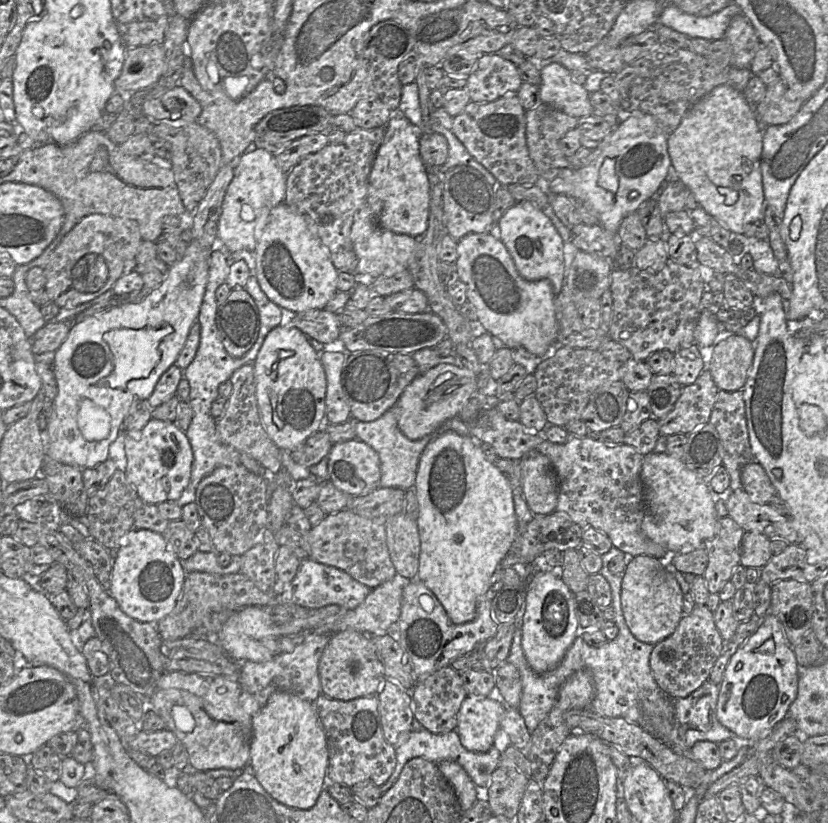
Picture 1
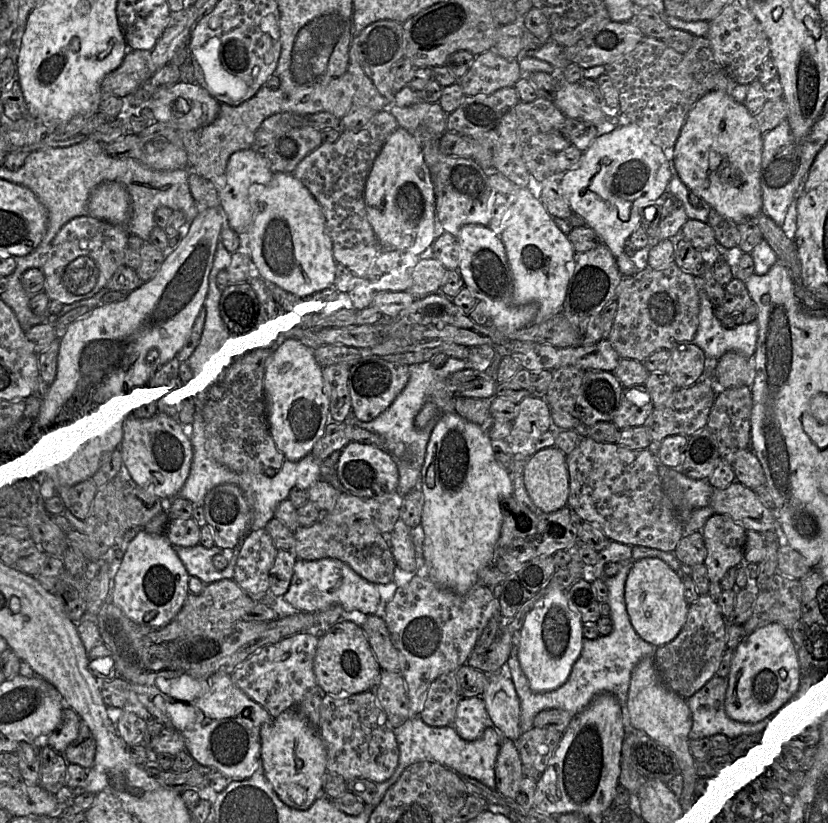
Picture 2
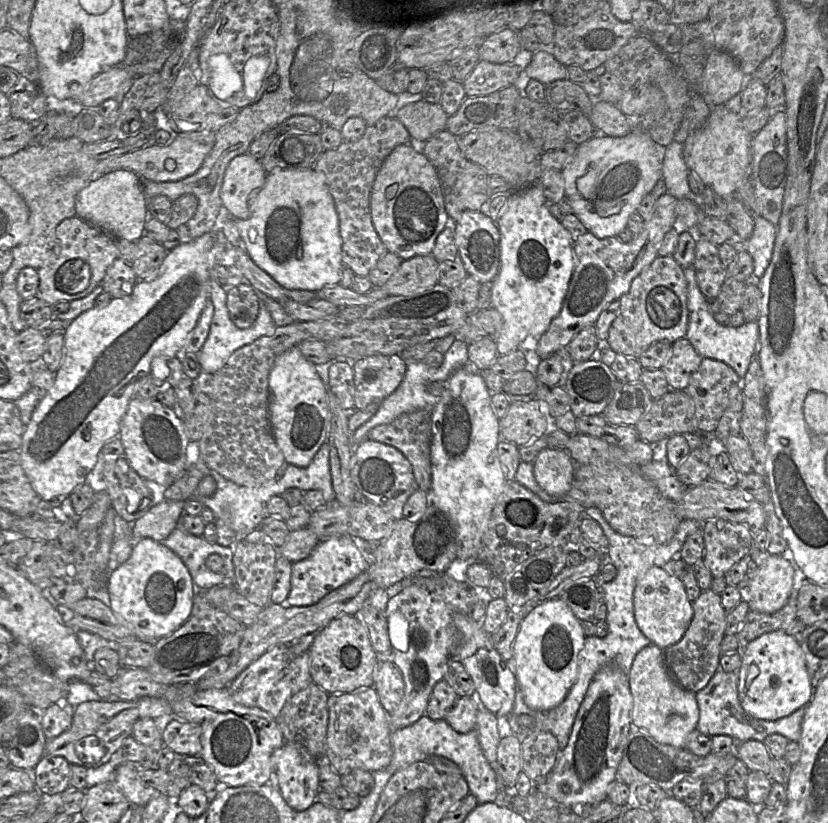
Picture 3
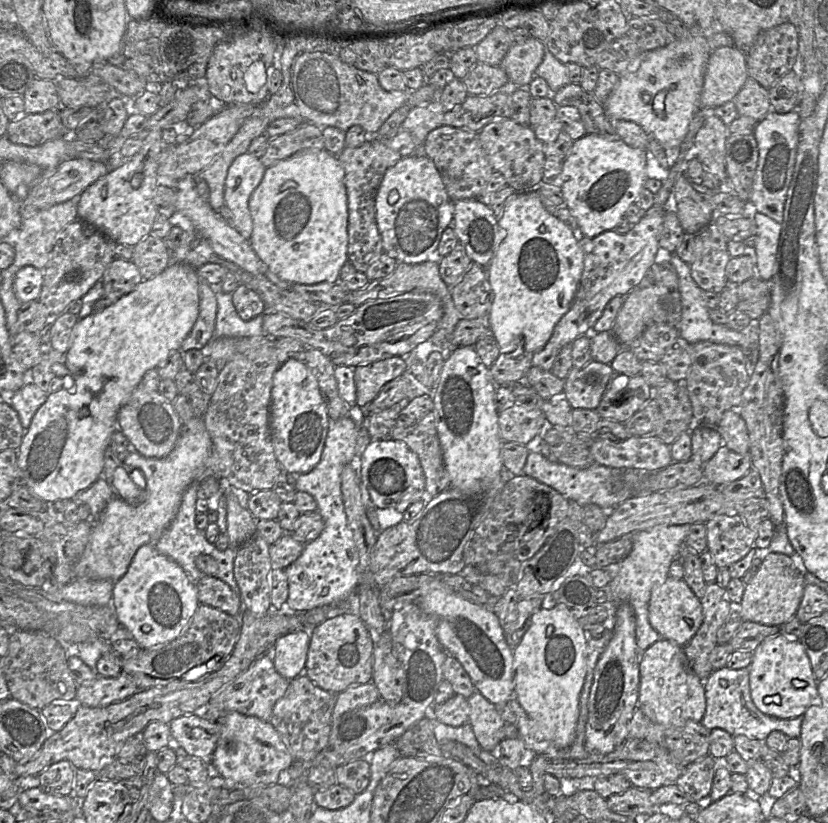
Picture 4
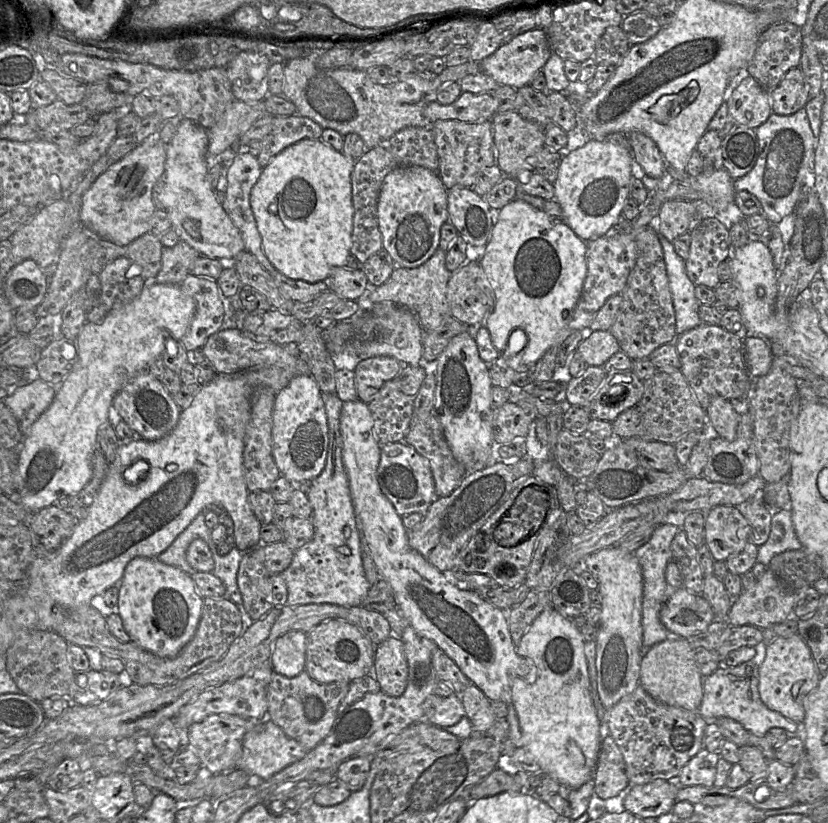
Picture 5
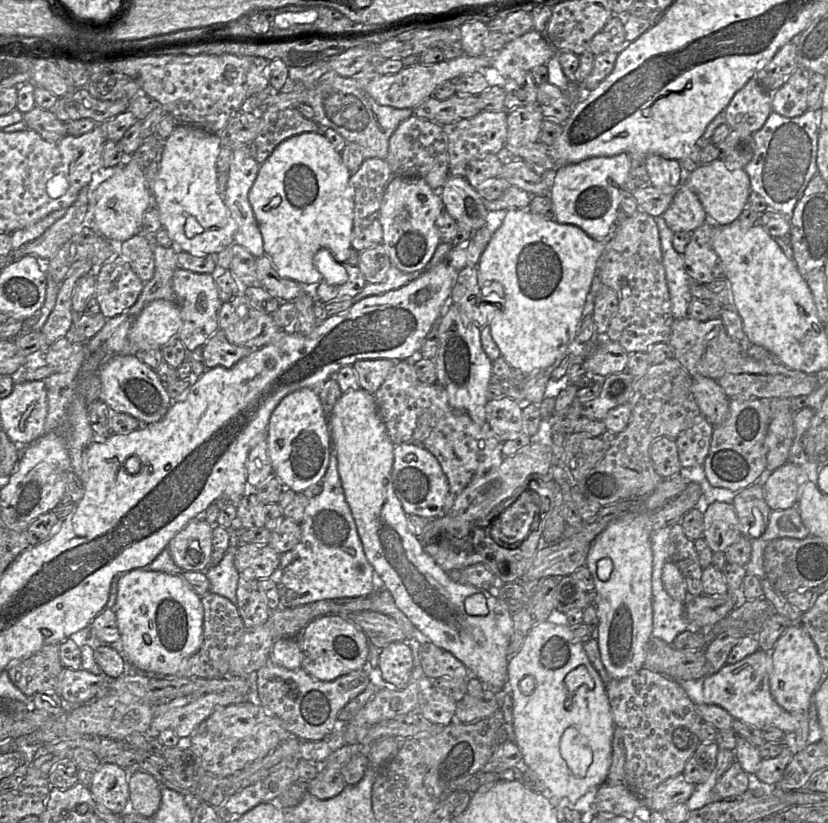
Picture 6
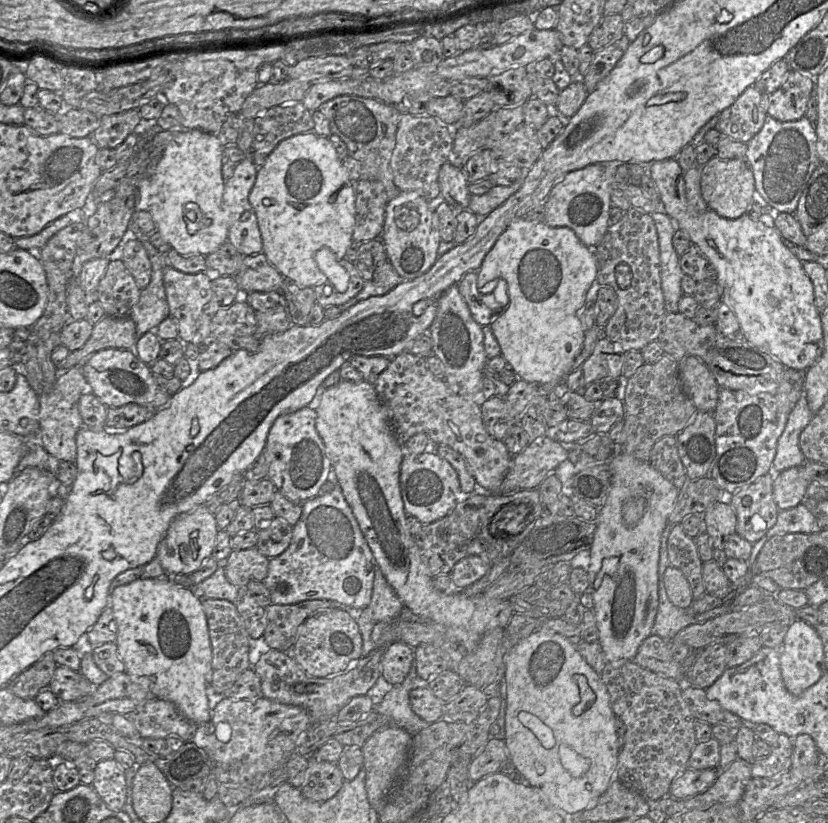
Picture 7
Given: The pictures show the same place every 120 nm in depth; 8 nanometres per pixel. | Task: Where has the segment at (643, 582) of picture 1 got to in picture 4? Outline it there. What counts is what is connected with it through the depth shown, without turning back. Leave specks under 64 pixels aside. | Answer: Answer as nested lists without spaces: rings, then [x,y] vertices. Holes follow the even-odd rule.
[[[671,576],[652,589],[648,612],[649,622],[660,636],[681,647],[691,640],[703,622],[700,599],[694,595],[685,581]]]

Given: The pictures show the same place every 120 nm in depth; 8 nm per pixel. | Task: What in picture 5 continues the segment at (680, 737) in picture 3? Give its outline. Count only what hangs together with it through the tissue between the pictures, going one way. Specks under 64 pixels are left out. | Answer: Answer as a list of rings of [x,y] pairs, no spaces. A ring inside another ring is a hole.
[[[670,634],[670,638],[650,647],[642,657],[640,664],[639,684],[654,699],[675,707],[690,711],[698,711],[703,698],[703,675],[700,673],[695,661],[696,651],[692,649],[687,639]]]

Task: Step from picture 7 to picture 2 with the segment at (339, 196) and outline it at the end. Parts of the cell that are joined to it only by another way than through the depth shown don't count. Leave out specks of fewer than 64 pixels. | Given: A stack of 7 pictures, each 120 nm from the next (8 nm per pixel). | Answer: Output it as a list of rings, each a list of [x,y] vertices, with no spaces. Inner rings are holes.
[[[275,173],[268,185],[253,184],[249,188],[249,201],[253,209],[252,222],[246,234],[239,235],[241,238],[241,249],[246,247],[247,254],[253,262],[253,273],[262,278],[267,284],[276,285],[282,290],[295,295],[303,300],[312,298],[322,292],[332,290],[335,287],[336,266],[333,256],[332,241],[327,233],[325,217],[322,209],[309,190],[292,174]]]

